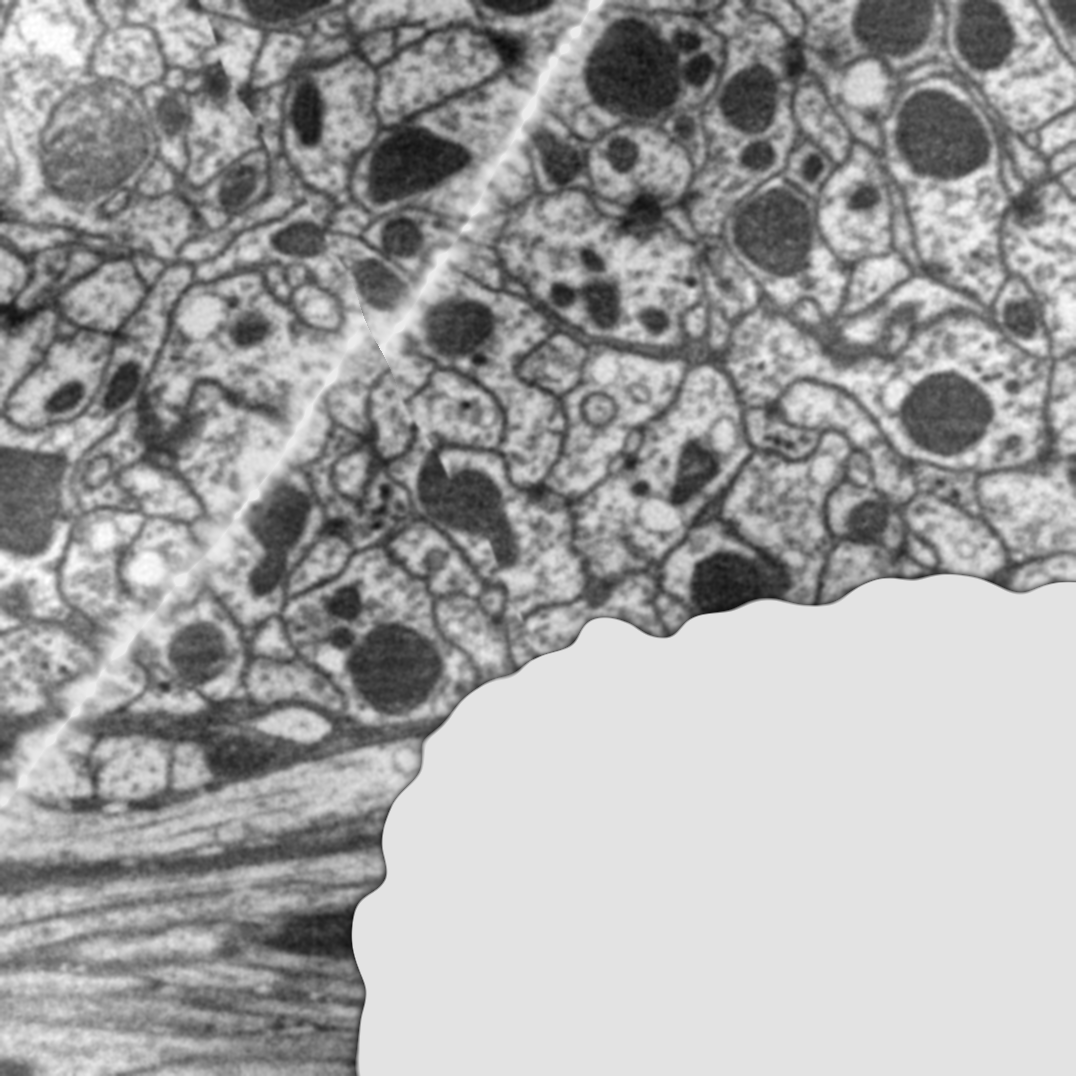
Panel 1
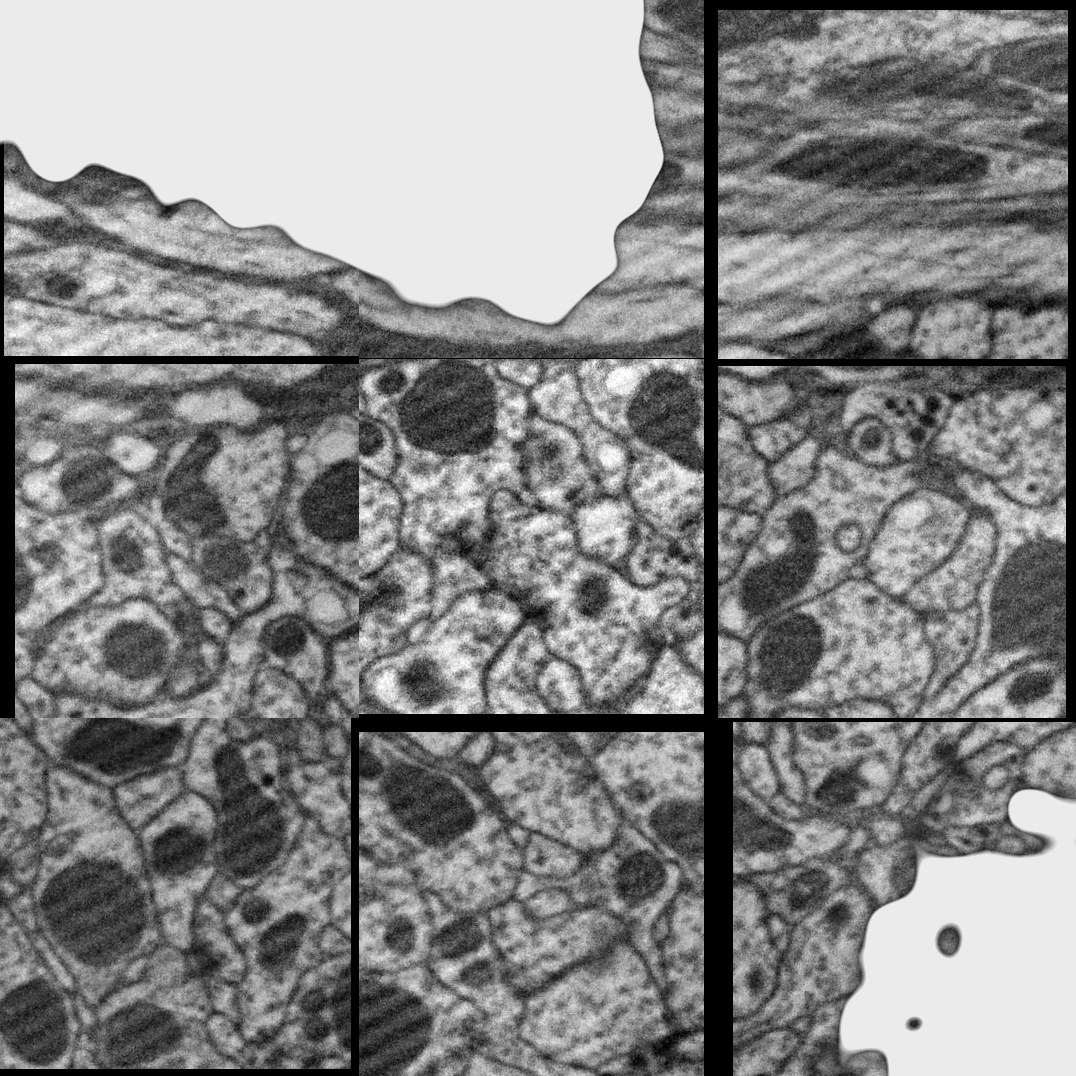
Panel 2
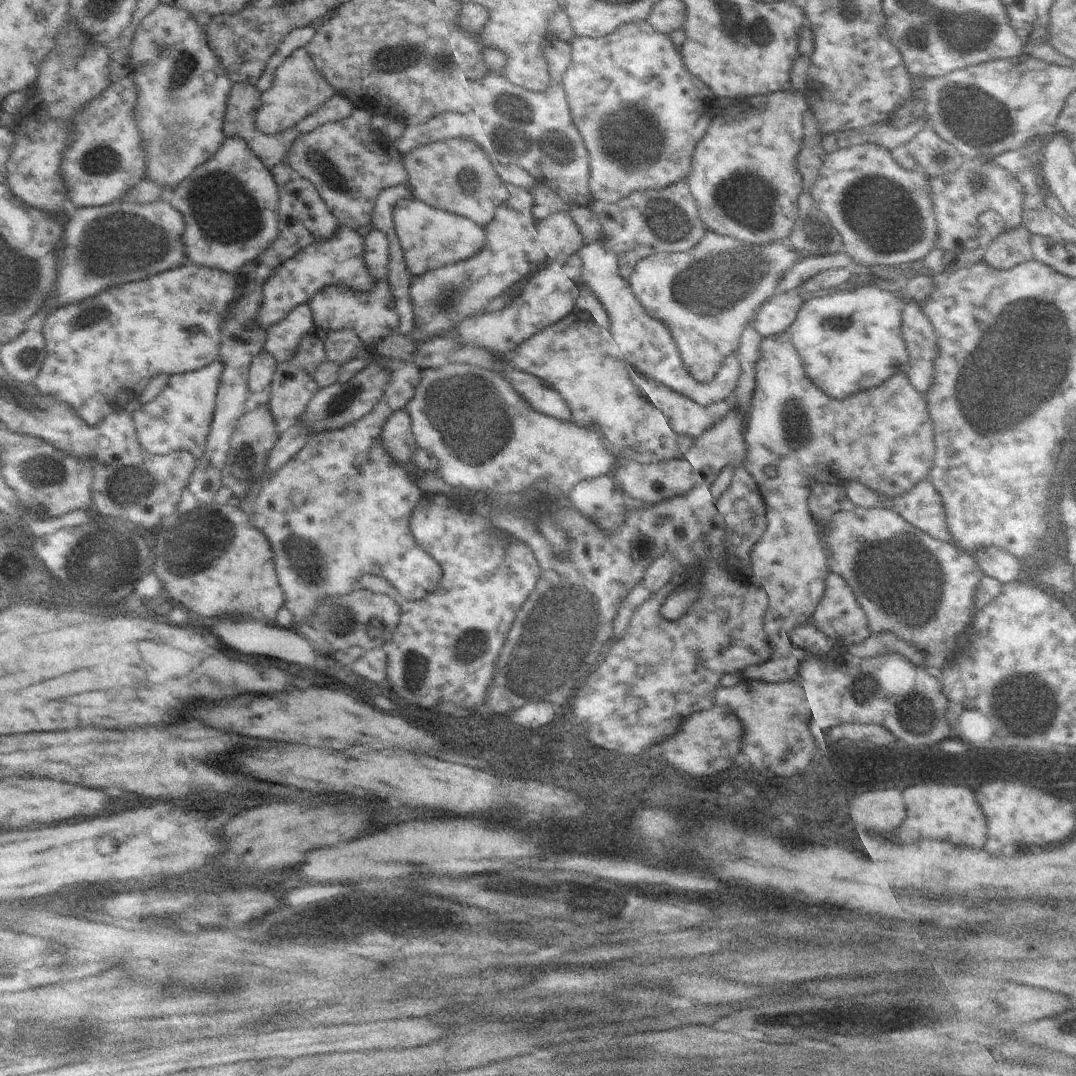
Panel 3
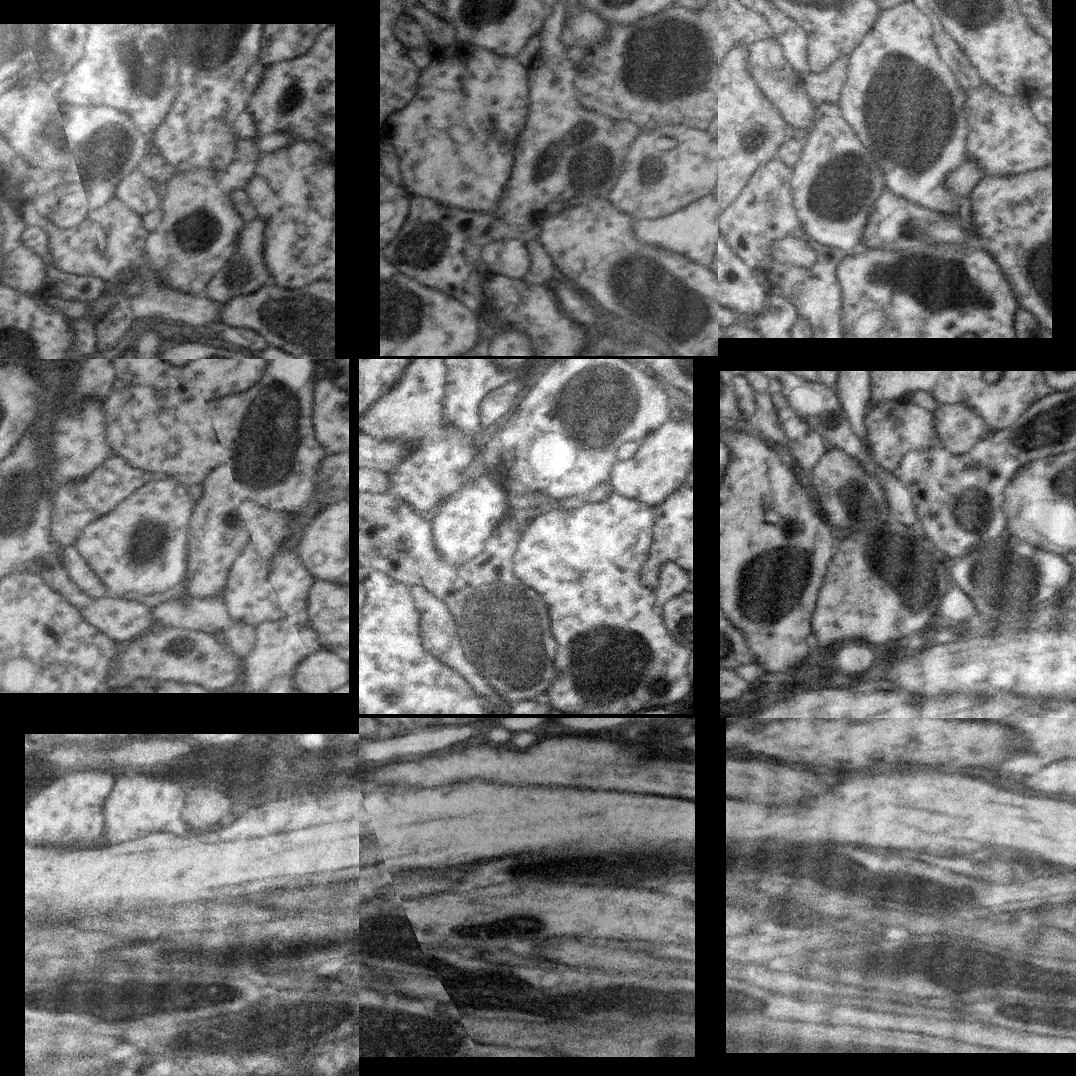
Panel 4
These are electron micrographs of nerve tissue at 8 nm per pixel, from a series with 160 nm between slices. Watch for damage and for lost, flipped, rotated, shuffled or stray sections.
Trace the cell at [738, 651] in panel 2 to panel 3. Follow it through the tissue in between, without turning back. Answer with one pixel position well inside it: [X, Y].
[582, 357]

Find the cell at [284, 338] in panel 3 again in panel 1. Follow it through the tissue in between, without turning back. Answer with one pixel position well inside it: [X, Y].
[813, 406]

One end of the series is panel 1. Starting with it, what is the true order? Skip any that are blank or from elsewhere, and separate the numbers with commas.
1, 2, 4, 3

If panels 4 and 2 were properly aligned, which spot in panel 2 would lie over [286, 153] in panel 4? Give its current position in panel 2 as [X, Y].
[744, 991]

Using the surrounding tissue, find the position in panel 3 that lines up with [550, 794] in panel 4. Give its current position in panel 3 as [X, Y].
[518, 809]

